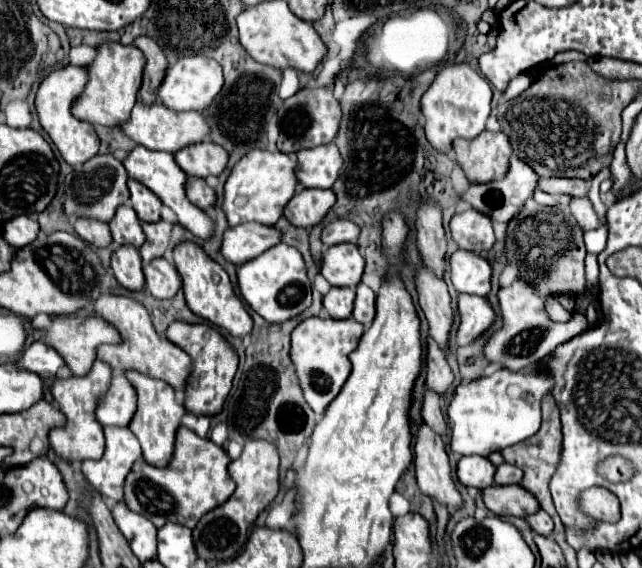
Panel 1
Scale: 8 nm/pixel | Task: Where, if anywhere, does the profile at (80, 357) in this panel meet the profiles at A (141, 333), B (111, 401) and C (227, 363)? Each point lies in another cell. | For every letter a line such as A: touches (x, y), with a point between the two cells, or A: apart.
A: touches (113, 327)
B: apart
C: apart

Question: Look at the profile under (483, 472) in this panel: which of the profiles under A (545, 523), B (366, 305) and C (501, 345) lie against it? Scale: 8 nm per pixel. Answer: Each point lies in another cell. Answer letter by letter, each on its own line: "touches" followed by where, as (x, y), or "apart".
A: apart
B: apart
C: apart

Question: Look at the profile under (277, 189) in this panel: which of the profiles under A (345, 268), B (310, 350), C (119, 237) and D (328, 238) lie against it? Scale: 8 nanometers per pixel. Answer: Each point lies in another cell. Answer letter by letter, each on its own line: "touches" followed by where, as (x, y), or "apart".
A: apart
B: apart
C: apart
D: apart

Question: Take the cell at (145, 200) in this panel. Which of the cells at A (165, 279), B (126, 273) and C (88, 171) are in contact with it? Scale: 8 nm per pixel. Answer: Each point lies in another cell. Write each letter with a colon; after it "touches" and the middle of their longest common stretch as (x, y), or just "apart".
A: apart
B: apart
C: touches (128, 189)

